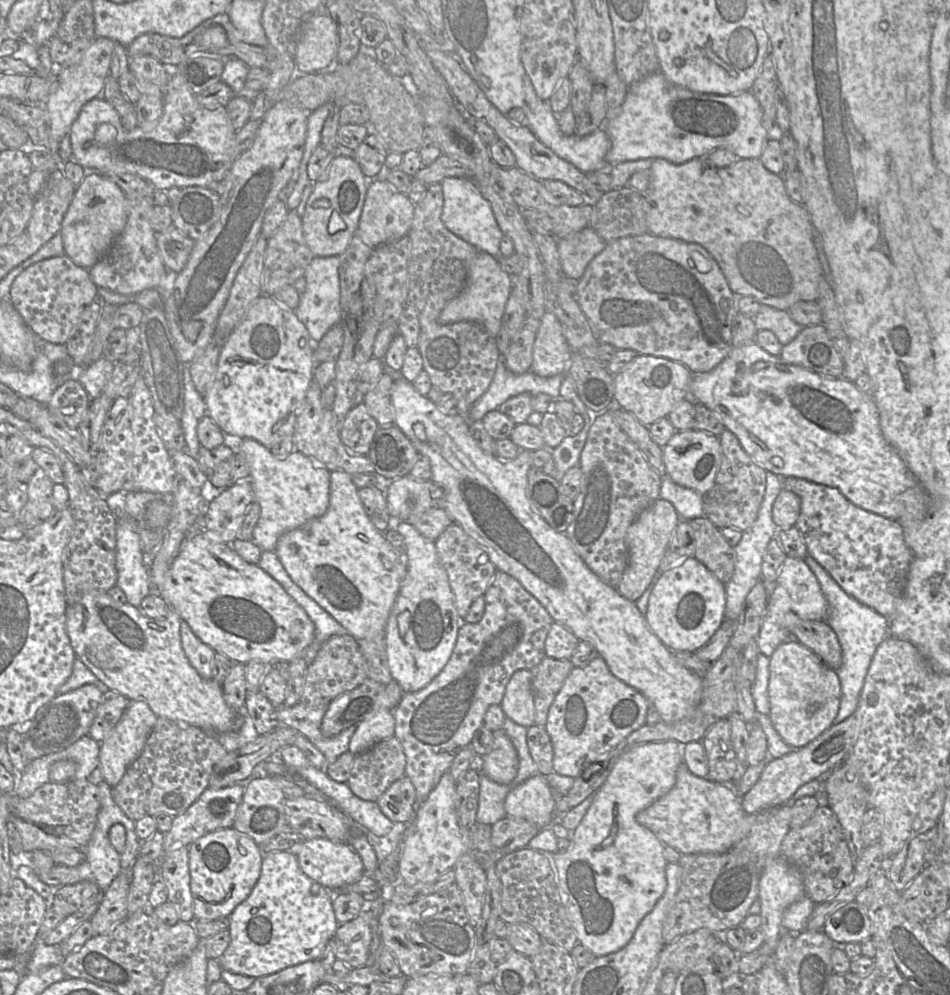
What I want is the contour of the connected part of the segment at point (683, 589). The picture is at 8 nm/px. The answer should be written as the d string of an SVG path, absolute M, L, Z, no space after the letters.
M693 557L679 567L664 571L653 587L645 620L650 630L671 651L694 653L725 620L725 584Z

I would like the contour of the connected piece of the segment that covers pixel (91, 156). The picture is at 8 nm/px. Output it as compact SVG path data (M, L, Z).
M171 73L169 82L166 86L163 96L163 113L156 126L150 130L145 131L140 127L136 127L133 130L127 130L123 127L121 116L117 113L114 107L106 101L103 96L98 96L83 105L78 117L70 128L70 144L72 148L72 160L82 166L87 171L97 171L99 173L114 173L114 174L133 174L140 178L147 180L156 191L167 191L172 187L187 187L187 186L218 186L225 178L227 172L230 170L233 162L237 158L236 156L236 144L235 136L236 130L233 128L229 119L227 109L224 106L217 107L215 109L209 109L201 106L194 95L188 88L185 79L180 73Z

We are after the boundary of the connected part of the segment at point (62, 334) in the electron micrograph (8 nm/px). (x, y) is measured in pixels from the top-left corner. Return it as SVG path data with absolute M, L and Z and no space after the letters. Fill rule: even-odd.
M63 255L44 259L25 269L13 281L8 299L34 334L47 342L66 344L74 334L83 311L97 295L98 288L92 282L89 270L77 266L68 256Z

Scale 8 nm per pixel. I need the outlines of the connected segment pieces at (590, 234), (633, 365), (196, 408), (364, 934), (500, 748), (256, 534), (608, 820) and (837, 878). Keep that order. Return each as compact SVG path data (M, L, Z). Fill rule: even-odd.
M591 228L557 239L557 248L564 275L571 281L579 280L588 264L606 247L607 243Z
M639 354L628 366L614 375L614 402L648 427L657 420L666 418L679 401L690 397L691 379L691 371L682 363Z
M191 364L184 365L184 410L180 419L180 424L184 432L185 447L183 452L192 456L198 461L198 452L201 446L198 435L197 426L204 416L208 415L208 408L203 396L197 391L191 376Z
M366 906L356 918L339 924L333 937L335 956L350 968L366 966L372 941L373 913Z
M502 729L493 732L491 751L482 757L482 774L498 784L512 783L518 772L518 755Z
M251 438L241 440L240 452L248 463L254 499L261 508L251 539L261 551L274 551L283 534L326 513L329 507L331 472L324 464L299 451L292 451L286 459L279 460L266 446Z
M674 740L652 741L625 751L604 783L592 795L591 805L572 833L568 850L564 853L541 851L555 864L560 898L578 943L595 957L624 948L633 938L642 919L653 910L666 890L664 844L652 831L636 821L636 815L675 785L677 769L683 762L683 745Z
M827 805L820 806L809 821L792 828L785 835L780 855L798 870L803 880L805 896L815 904L829 900L848 885L855 868L842 827Z

